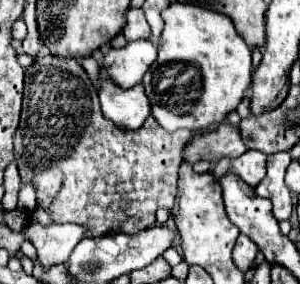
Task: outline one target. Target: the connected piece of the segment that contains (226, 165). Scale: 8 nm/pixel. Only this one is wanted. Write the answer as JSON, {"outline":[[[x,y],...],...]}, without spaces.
{"outline":[[[246,150],[238,158],[220,160],[212,170],[212,174],[216,178],[222,178],[222,174],[228,174],[228,172],[236,174],[248,186],[256,188],[260,184],[260,180],[264,178],[264,172],[266,172],[266,156],[262,152],[258,152],[258,150]]]}

